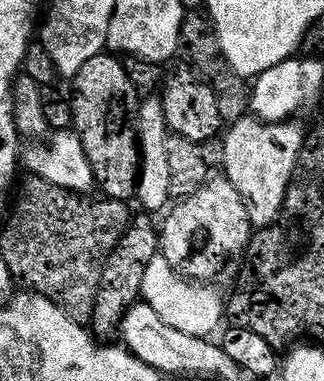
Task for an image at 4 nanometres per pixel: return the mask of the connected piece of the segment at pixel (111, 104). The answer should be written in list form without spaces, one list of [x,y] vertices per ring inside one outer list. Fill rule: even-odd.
[[[101,51],[78,67],[70,85],[76,92],[70,97],[71,124],[80,136],[99,192],[105,197],[131,202],[136,195],[136,174],[140,171],[140,146],[136,136],[136,112],[140,101],[123,60],[111,52]]]

